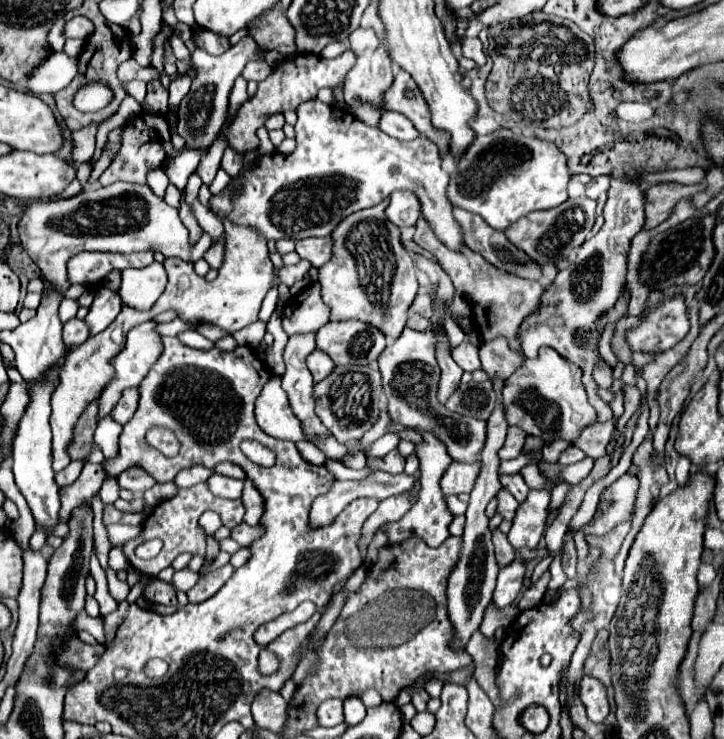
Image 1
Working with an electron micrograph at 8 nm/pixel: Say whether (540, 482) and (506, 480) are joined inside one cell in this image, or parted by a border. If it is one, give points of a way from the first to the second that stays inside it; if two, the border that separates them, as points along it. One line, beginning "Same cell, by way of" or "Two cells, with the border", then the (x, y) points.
Two cells, with the border (520, 473), (520, 475), (522, 475), (526, 485), (528, 485), (530, 490)

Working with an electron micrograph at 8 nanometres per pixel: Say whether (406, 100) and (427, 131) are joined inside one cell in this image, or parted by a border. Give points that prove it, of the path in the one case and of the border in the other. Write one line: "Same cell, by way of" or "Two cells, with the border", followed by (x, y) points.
Same cell, by way of (414, 116)

